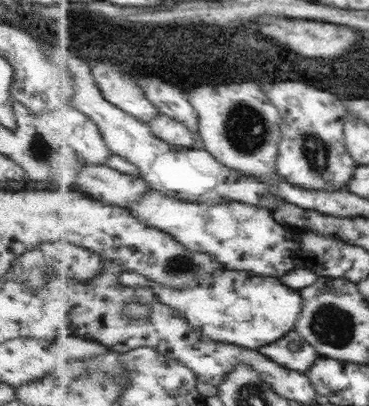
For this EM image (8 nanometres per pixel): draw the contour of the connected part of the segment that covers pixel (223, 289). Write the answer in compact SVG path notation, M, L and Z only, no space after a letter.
M124 271L118 278L125 286L151 287L162 303L171 305L185 317L206 339L258 350L283 339L288 331L295 329L304 307L299 290L284 285L280 278L259 276L247 271L218 271L211 278L196 281L194 289L164 285L136 272Z

